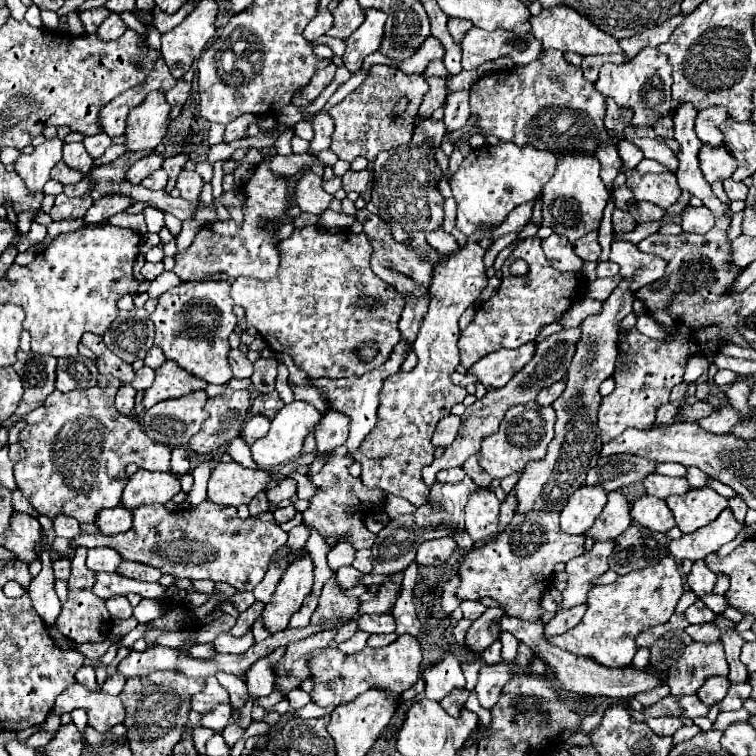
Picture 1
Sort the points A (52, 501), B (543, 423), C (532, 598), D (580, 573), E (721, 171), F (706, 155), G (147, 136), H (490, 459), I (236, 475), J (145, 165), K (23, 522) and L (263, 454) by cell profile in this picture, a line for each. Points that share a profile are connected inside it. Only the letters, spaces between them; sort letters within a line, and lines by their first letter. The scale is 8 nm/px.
A
B H
C
D
E F
G
I
J
K
L

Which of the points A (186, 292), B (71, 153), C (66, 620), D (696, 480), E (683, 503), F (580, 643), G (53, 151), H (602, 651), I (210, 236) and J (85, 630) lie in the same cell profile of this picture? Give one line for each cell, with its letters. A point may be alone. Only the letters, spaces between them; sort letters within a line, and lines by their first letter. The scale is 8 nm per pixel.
A
B
C J
D
E
F H
G
I

